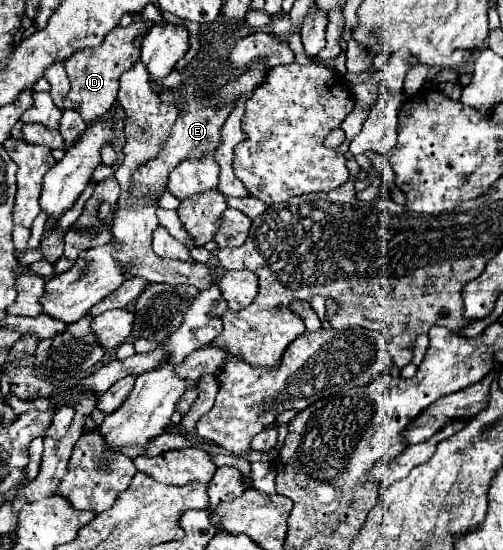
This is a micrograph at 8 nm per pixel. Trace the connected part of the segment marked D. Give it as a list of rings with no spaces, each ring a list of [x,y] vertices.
[[[134,22],[130,26],[116,26],[114,30],[106,34],[104,42],[98,48],[82,48],[80,52],[74,52],[64,62],[66,74],[72,84],[70,92],[66,94],[64,108],[78,110],[84,122],[92,122],[100,118],[102,114],[106,114],[116,100],[120,74],[132,68],[140,60],[140,44],[148,32],[150,32],[150,26],[144,22]]]

